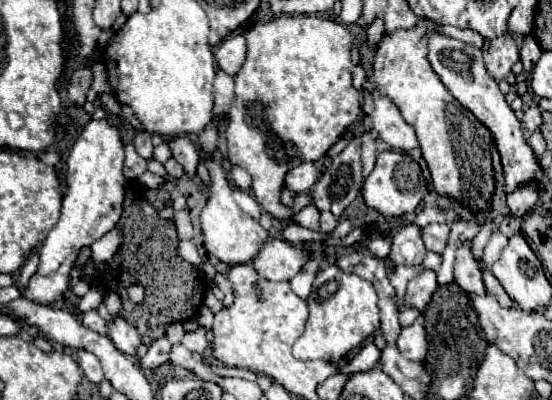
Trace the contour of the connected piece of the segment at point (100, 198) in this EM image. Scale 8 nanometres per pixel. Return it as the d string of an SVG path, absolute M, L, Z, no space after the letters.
M106 119L90 121L80 137L76 139L70 155L68 155L68 171L66 171L66 193L62 199L62 213L58 223L48 231L44 243L40 245L40 267L38 273L30 279L24 297L50 303L60 299L60 295L68 287L68 273L74 267L76 255L84 245L92 245L108 231L112 231L122 215L124 189L126 179L122 175L124 161L124 145L120 139L120 131L116 125Z

